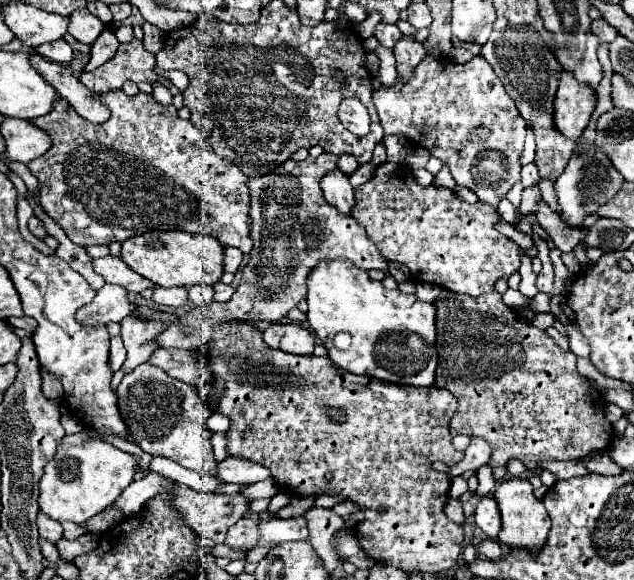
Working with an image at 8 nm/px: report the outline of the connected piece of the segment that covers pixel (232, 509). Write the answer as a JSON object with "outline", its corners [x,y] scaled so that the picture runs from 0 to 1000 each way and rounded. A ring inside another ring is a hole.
{"outline":[[[276,834],[276,841],[270,845],[273,852],[273,869],[276,876],[285,883],[285,890],[292,893],[292,900],[311,914],[314,924],[326,924],[333,928],[339,938],[355,938],[355,924],[358,924],[358,914],[390,886],[393,879],[393,862],[383,855],[383,852],[349,852],[349,855],[330,855],[330,852],[320,852],[320,848],[311,848],[311,845],[301,845],[298,838],[289,838],[289,834]]]}

